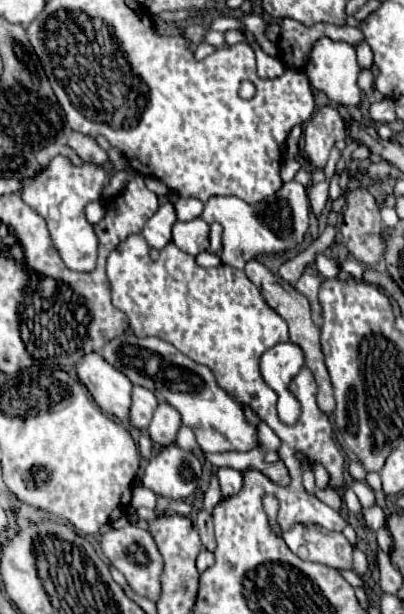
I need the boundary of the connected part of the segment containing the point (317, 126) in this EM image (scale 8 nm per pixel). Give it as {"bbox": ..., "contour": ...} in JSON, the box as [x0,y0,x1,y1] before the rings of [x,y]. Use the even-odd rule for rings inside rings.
{"bbox":[304,106,346,168],"contour":[[[324,106],[304,124],[304,154],[318,168],[326,166],[334,142],[346,138],[346,122],[332,106]]]}

